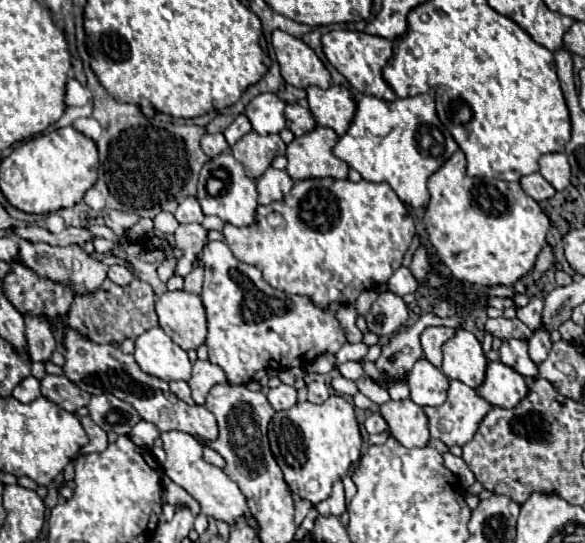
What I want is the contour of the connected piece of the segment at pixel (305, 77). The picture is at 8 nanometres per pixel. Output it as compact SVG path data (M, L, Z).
M275 29L271 37L275 57L281 69L281 77L293 85L293 87L309 87L317 85L321 89L327 89L331 85L331 75L321 63L321 59L315 55L315 51L305 45L301 39Z

